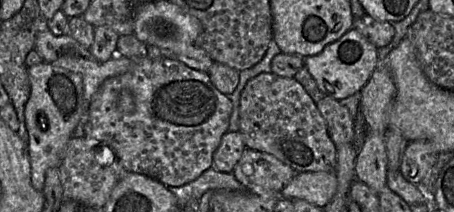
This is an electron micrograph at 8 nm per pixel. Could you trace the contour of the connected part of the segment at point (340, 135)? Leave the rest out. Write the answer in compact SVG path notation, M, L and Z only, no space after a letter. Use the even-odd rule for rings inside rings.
M327 95L317 102L316 106L326 121L327 132L333 143L353 143L354 119L348 108Z

